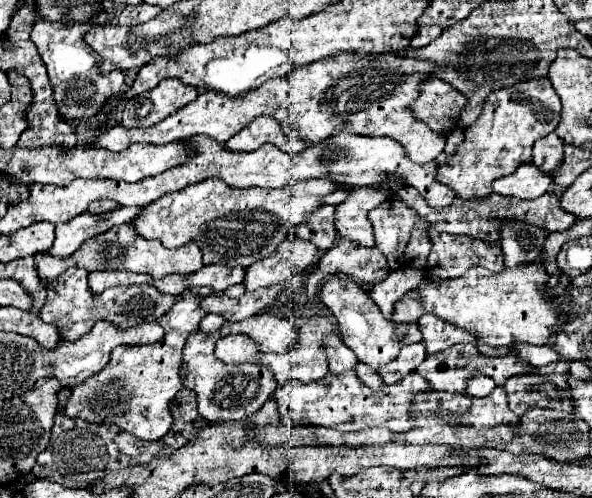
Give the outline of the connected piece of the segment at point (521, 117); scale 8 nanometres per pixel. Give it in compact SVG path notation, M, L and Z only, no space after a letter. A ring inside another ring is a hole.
M521 81L511 87L493 91L481 117L465 129L465 143L457 147L451 159L439 157L437 181L451 187L461 199L481 199L491 193L491 181L511 175L521 163L531 163L531 147L537 139L547 137L559 123L561 101L547 81ZM455 167L455 171L449 171Z

